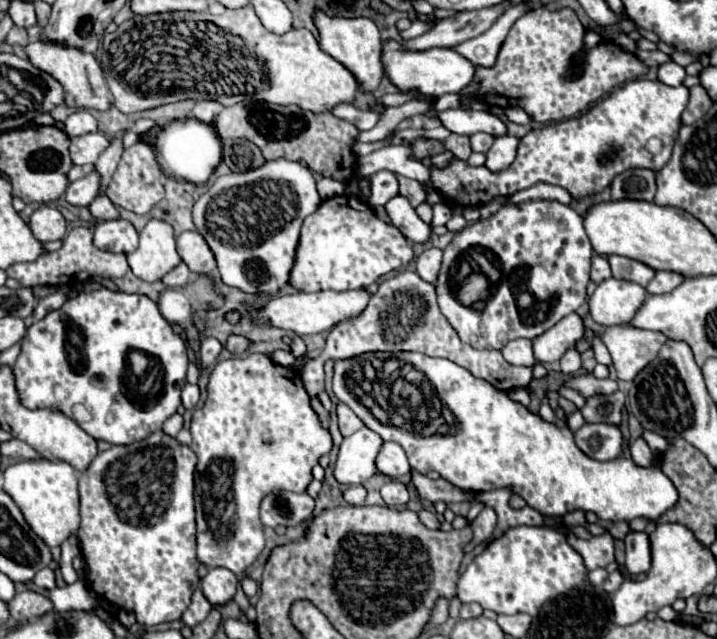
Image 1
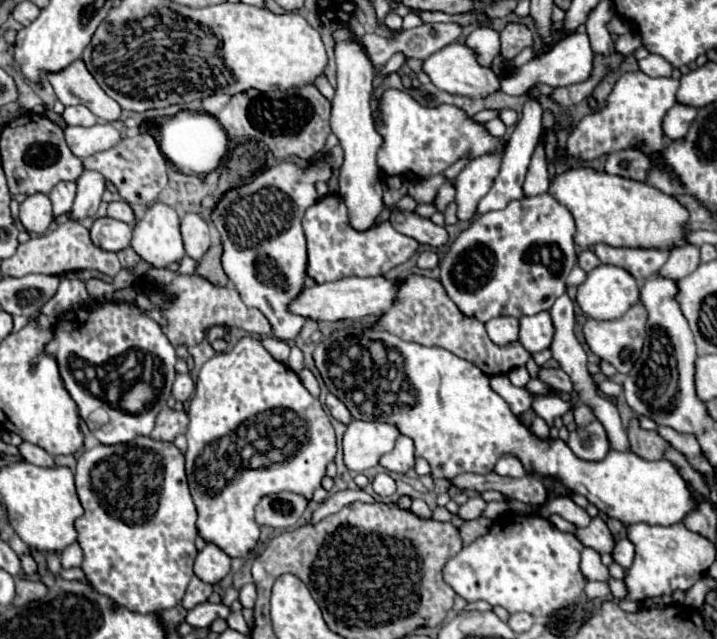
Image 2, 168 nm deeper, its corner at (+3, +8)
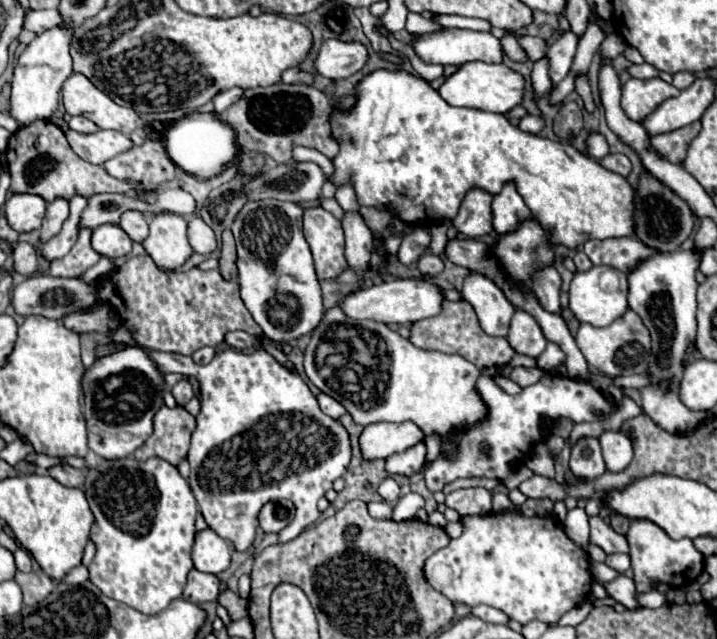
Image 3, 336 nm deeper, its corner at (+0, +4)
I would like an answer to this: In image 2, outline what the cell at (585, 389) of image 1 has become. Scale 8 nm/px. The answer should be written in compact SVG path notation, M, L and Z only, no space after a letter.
M540 368L538 380L550 384L552 388L558 388L558 390L564 390L564 392L572 392L572 382L570 382L568 374L562 372L560 368L558 368L558 370L552 370L552 368Z

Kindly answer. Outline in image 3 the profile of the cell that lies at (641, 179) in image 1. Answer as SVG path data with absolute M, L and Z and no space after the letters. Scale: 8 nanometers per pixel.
M609 154L609 156L605 156L601 160L601 166L607 168L607 170L611 170L611 172L617 172L621 176L629 176L631 168L633 168L631 162L629 162L629 158L625 154Z

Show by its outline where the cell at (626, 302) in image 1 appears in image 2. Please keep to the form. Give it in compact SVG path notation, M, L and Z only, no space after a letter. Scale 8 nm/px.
M600 264L598 268L590 270L586 274L586 280L578 286L576 302L582 308L582 312L594 320L616 320L616 318L624 316L630 306L640 302L638 292L640 292L640 286L634 280L634 276L630 276L630 272L626 272L624 268L618 268L618 266Z

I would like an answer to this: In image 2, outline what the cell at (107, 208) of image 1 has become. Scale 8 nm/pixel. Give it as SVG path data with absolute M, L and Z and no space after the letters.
M122 200L108 204L108 216L110 218L116 218L116 220L122 220L122 222L126 222L130 226L136 224L136 216L134 216L132 208L126 202L122 202Z

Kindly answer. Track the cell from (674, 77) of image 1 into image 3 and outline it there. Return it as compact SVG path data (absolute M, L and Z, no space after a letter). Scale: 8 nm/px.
M633 64L631 68L629 68L629 74L633 76L633 78L641 78L641 80L647 80L647 78L657 78L659 76L659 72L657 72L657 68L653 68L651 64L641 64L641 66L637 66L637 64Z

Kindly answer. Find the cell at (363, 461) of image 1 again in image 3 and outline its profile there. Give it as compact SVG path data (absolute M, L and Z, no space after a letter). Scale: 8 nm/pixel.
M379 422L363 428L359 436L359 448L363 460L385 460L391 454L403 452L421 440L421 430L413 422Z

